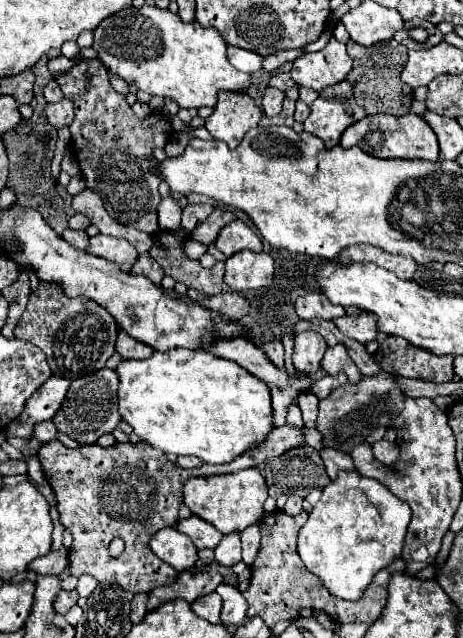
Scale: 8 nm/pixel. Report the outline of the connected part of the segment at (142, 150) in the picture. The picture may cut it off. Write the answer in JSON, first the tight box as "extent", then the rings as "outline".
{"extent":[55,59,171,233],"outline":[[[83,59],[77,65],[73,65],[69,71],[55,75],[55,81],[59,83],[63,95],[75,103],[75,119],[69,125],[71,129],[71,151],[77,157],[83,177],[87,181],[87,187],[101,195],[107,213],[129,227],[135,227],[145,233],[157,233],[157,205],[161,201],[159,195],[159,171],[157,171],[157,159],[153,157],[153,147],[165,147],[167,139],[171,137],[171,125],[165,115],[151,113],[147,119],[137,119],[131,107],[127,105],[127,99],[119,95],[111,83],[109,73],[105,67],[101,67],[99,59]]]}

